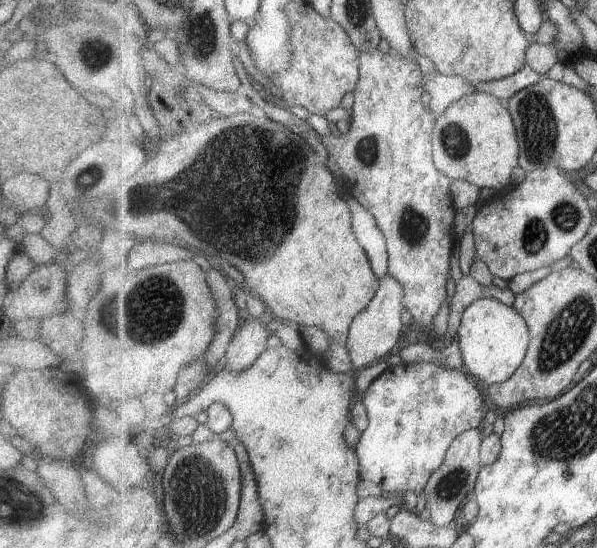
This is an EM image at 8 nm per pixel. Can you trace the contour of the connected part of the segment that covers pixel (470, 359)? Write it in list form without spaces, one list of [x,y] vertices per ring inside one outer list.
[[[494,298],[473,301],[463,313],[458,343],[464,360],[465,373],[485,384],[501,384],[508,381],[524,364],[531,343],[528,323],[514,309]]]

